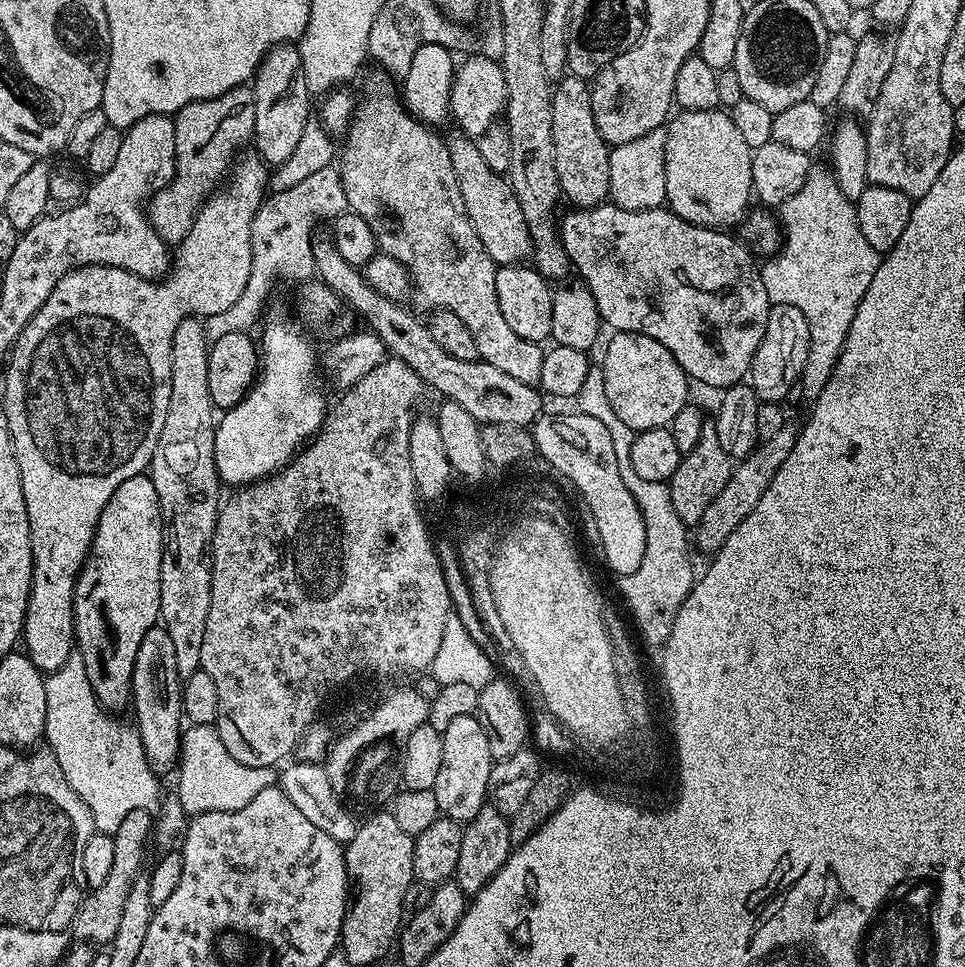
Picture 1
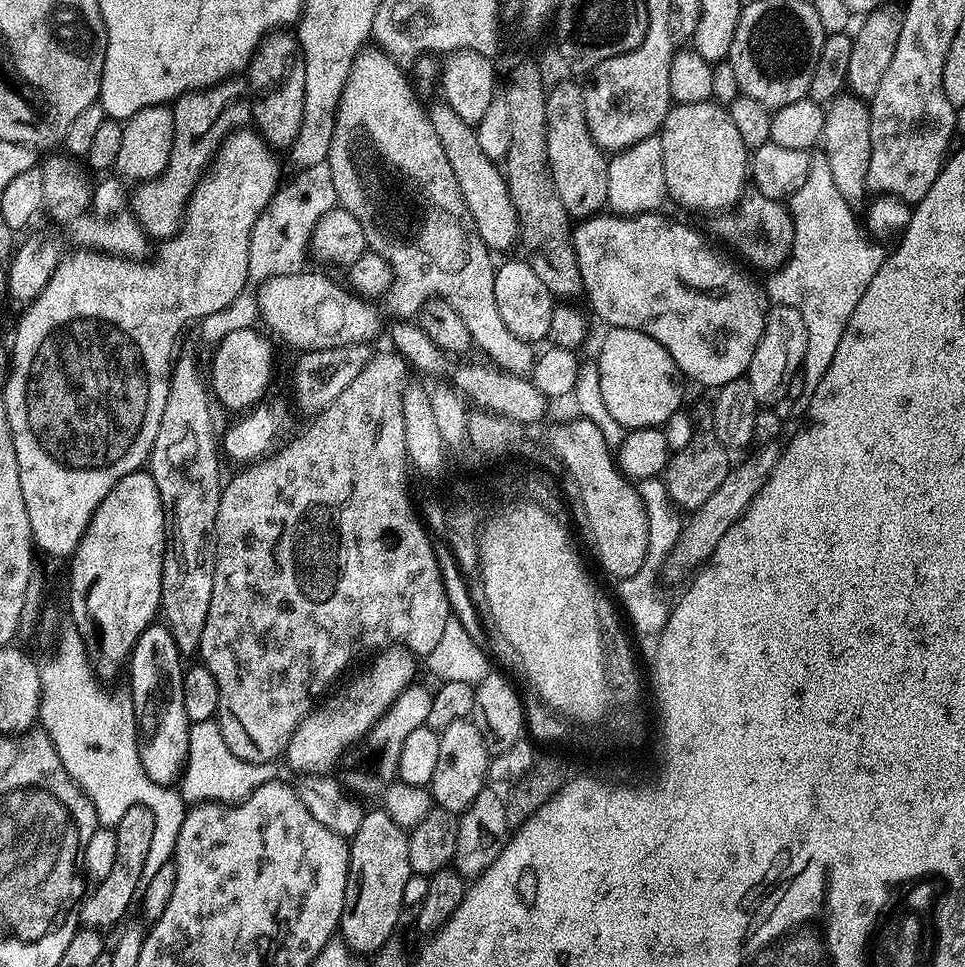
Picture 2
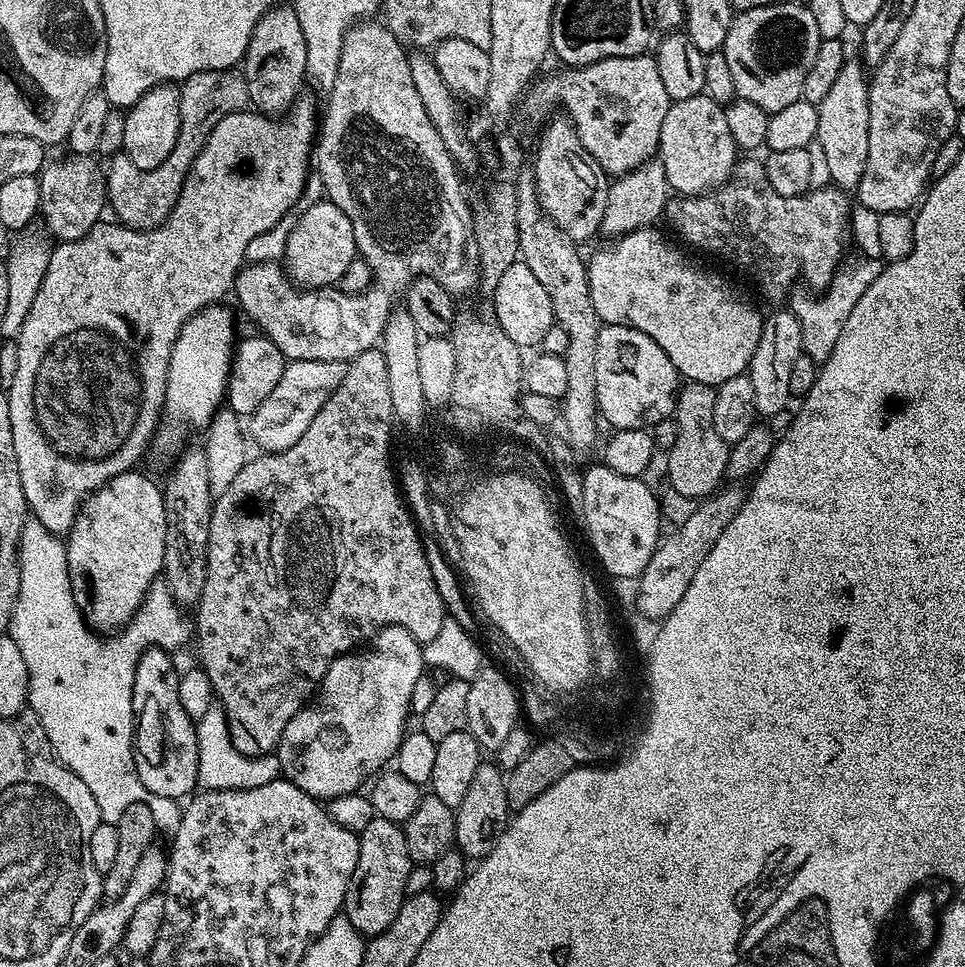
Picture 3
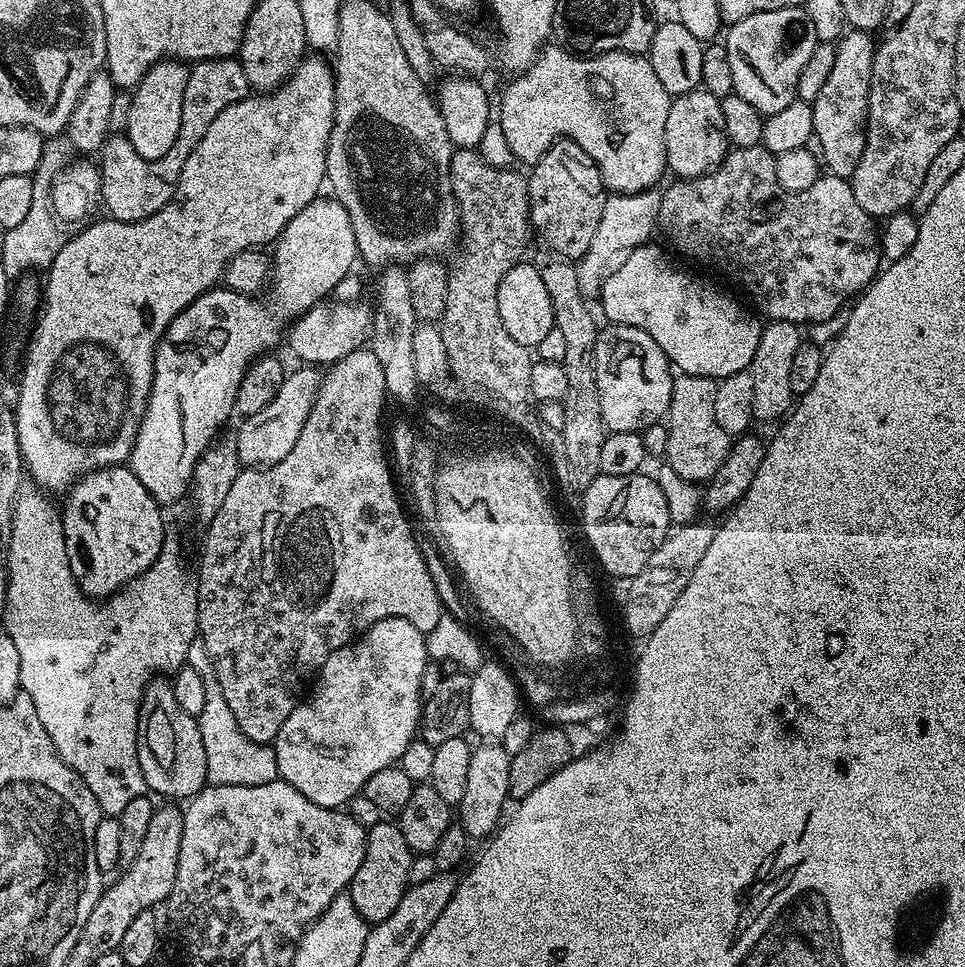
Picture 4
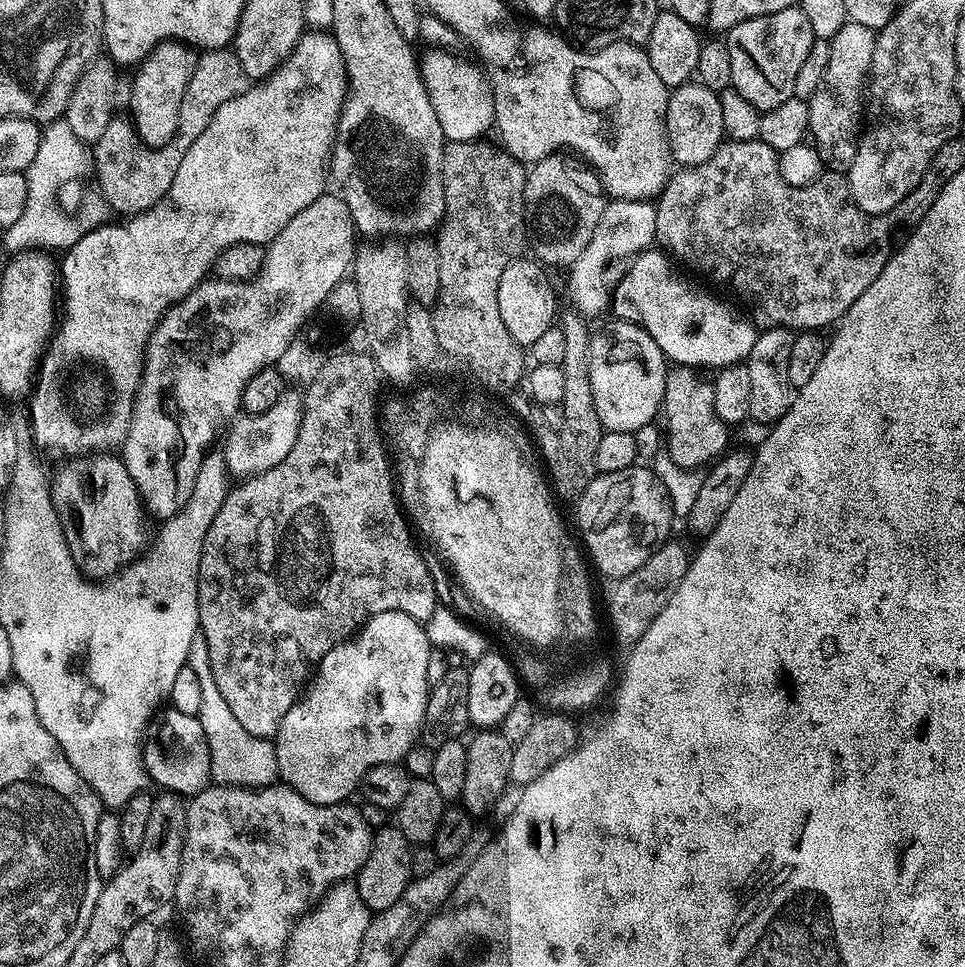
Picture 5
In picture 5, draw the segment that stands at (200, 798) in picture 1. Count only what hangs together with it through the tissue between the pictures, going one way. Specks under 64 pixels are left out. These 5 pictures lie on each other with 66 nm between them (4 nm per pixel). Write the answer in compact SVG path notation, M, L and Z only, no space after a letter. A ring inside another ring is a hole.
M204 633L194 634L194 642L190 642L190 654L186 665L194 674L198 674L198 683L202 689L202 710L199 719L202 731L209 743L211 783L227 784L230 788L267 788L278 780L278 762L276 761L276 745L271 739L250 734L230 714L230 706L218 694L218 686L214 686L214 674L210 674L210 654L206 646Z

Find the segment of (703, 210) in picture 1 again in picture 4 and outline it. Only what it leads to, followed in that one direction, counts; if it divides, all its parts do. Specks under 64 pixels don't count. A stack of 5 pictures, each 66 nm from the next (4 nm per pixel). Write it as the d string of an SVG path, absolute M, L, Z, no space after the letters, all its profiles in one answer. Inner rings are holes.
M703 87L695 88L675 97L670 106L670 114L666 114L666 162L667 171L673 177L693 180L712 171L730 151L726 122L722 122L722 106L720 97L705 92Z

